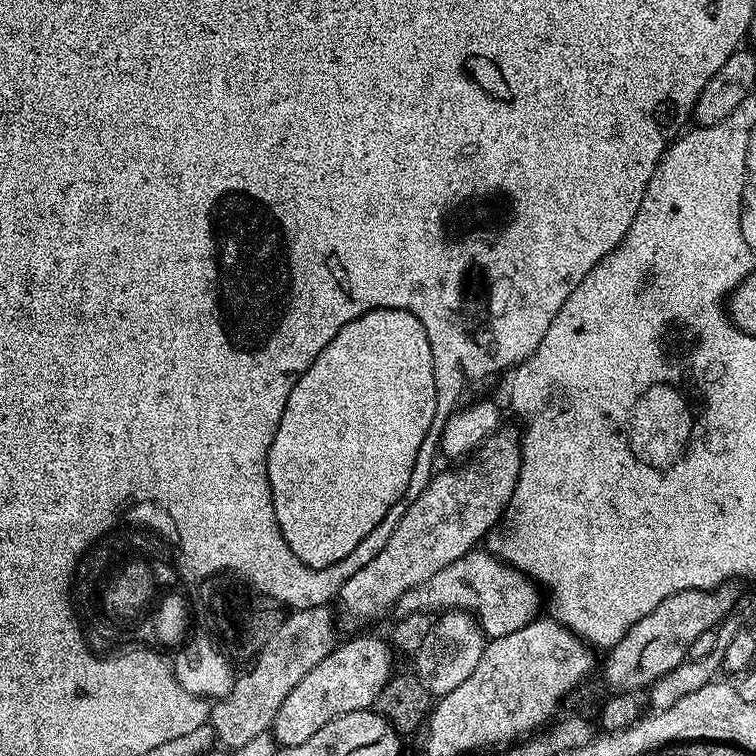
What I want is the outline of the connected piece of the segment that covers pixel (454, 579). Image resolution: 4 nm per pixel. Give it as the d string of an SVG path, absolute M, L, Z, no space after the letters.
M473 550L467 552L458 562L438 570L434 578L419 584L400 599L400 616L412 612L428 612L432 608L439 610L463 610L478 618L478 623L488 640L497 640L514 630L522 630L530 621L537 619L536 612L542 608L542 592L539 587L519 568L505 562L499 555Z

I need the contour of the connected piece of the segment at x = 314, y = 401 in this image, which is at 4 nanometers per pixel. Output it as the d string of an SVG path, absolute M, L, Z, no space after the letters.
M371 308L366 314L346 322L342 330L334 334L330 346L326 346L326 350L322 350L322 354L318 354L318 358L314 358L312 365L300 375L294 390L290 390L290 398L286 398L282 422L278 422L274 442L268 451L268 477L281 535L286 538L289 551L292 551L302 563L312 568L332 563L332 560L339 561L340 556L344 557L344 553L349 552L353 544L356 544L356 541L372 528L372 524L384 515L388 504L393 503L402 494L403 488L413 476L411 466L416 448L419 447L420 439L423 439L423 433L427 431L428 420L431 420L433 397L437 393L432 389L433 370L434 358L424 323L405 308Z

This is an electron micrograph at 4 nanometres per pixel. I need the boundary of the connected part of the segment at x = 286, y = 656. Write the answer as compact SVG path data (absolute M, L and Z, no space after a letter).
M328 606L303 608L304 616L288 620L280 636L276 636L276 640L264 648L264 656L260 656L256 672L252 672L252 676L248 676L248 680L244 680L224 704L211 705L210 723L216 731L216 740L225 749L241 748L250 742L250 738L258 738L258 734L268 732L278 714L278 706L286 702L286 694L290 694L290 690L294 690L294 686L298 686L298 682L302 682L302 678L306 678L306 674L310 674L310 670L314 670L322 658L330 655L338 640L332 610Z

